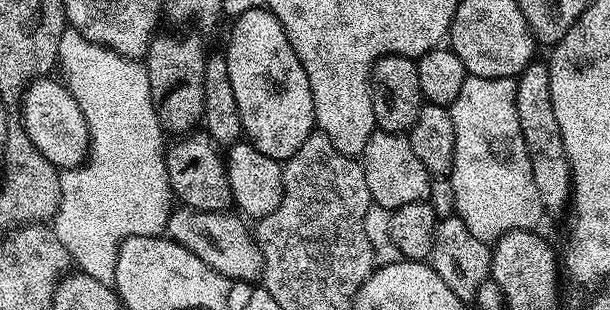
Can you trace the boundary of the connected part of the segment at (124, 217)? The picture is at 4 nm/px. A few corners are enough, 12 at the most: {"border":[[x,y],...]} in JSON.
{"border":[[112,50],[71,90],[91,149],[59,175],[72,263],[115,281],[120,244],[173,209],[146,65]]}

